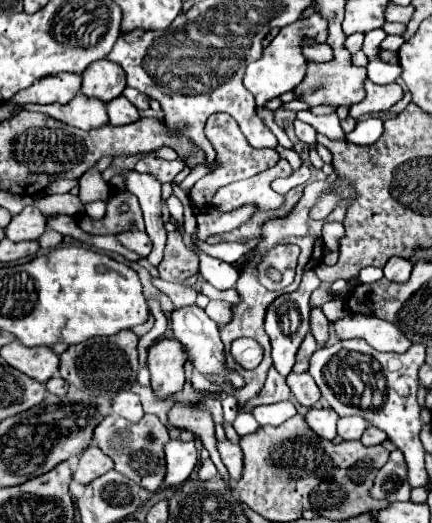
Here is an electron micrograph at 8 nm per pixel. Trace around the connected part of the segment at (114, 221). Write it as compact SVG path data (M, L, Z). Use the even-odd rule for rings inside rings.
M123 191L123 193L115 193L109 201L107 201L107 215L99 221L87 217L87 215L81 215L77 219L77 225L89 233L89 235L119 235L119 233L125 233L125 231L143 231L145 225L143 225L143 213L141 213L141 207L139 207L139 201L135 199L135 195ZM127 203L129 205L129 211L127 213L121 213L119 207Z

